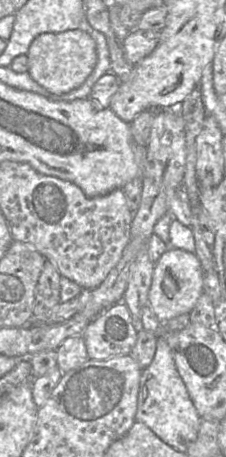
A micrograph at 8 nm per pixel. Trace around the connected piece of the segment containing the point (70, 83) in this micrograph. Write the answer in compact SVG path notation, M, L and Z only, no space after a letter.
M81 29L43 33L32 41L26 56L30 77L50 93L61 95L81 86L92 73L97 62L97 47L92 36Z

